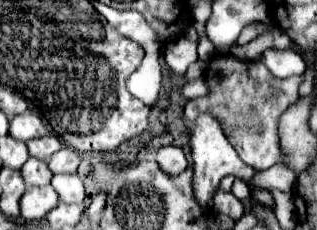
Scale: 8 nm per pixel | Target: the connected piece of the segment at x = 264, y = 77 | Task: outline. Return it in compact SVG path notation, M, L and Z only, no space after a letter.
M217 54L211 58L205 70L205 82L209 86L207 96L187 100L183 116L187 122L195 124L197 116L209 114L219 120L227 140L237 150L239 158L253 166L255 170L267 170L279 162L279 138L277 138L277 118L279 114L295 102L301 78L275 78L263 62L239 60L233 54Z

